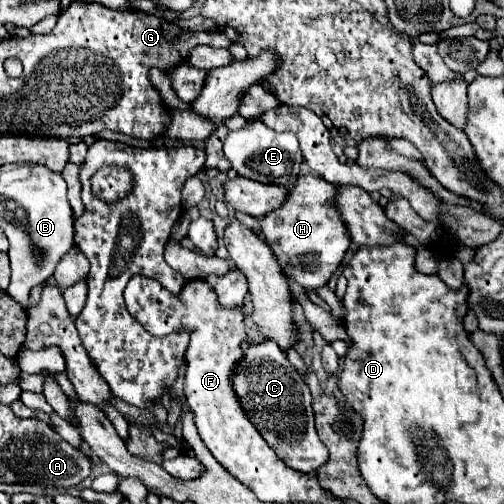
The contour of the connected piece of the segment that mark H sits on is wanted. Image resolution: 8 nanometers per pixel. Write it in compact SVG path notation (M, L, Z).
M301 175L293 185L287 201L261 221L261 235L275 253L287 277L293 277L305 289L319 289L329 283L331 275L343 263L351 237L337 213L337 187L317 175Z

